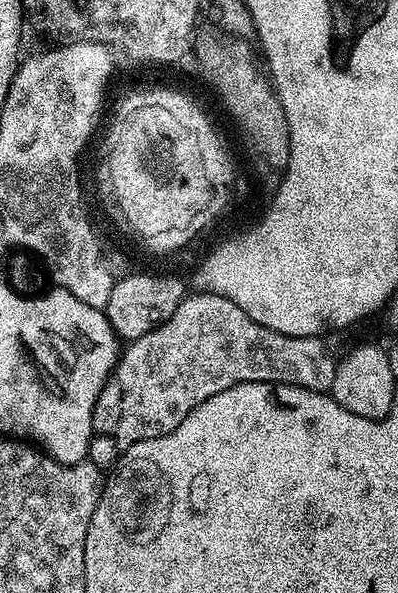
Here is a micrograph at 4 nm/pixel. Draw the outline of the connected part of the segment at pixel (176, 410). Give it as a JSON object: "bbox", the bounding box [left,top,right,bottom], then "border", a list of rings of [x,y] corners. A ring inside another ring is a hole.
{"bbox":[115,291,337,451],"border":[[[204,291],[190,292],[179,303],[179,307],[175,307],[175,315],[171,315],[167,323],[128,342],[120,354],[115,370],[115,379],[122,391],[122,411],[115,434],[119,447],[124,451],[135,443],[143,443],[147,439],[175,431],[175,427],[179,427],[179,423],[183,423],[183,419],[187,419],[187,415],[191,415],[199,403],[239,383],[274,381],[307,387],[316,393],[332,390],[337,361],[323,342],[321,337],[296,337],[271,331],[263,327],[263,323],[255,323],[255,319],[251,319],[243,307],[231,303],[231,299],[223,295]]]}

